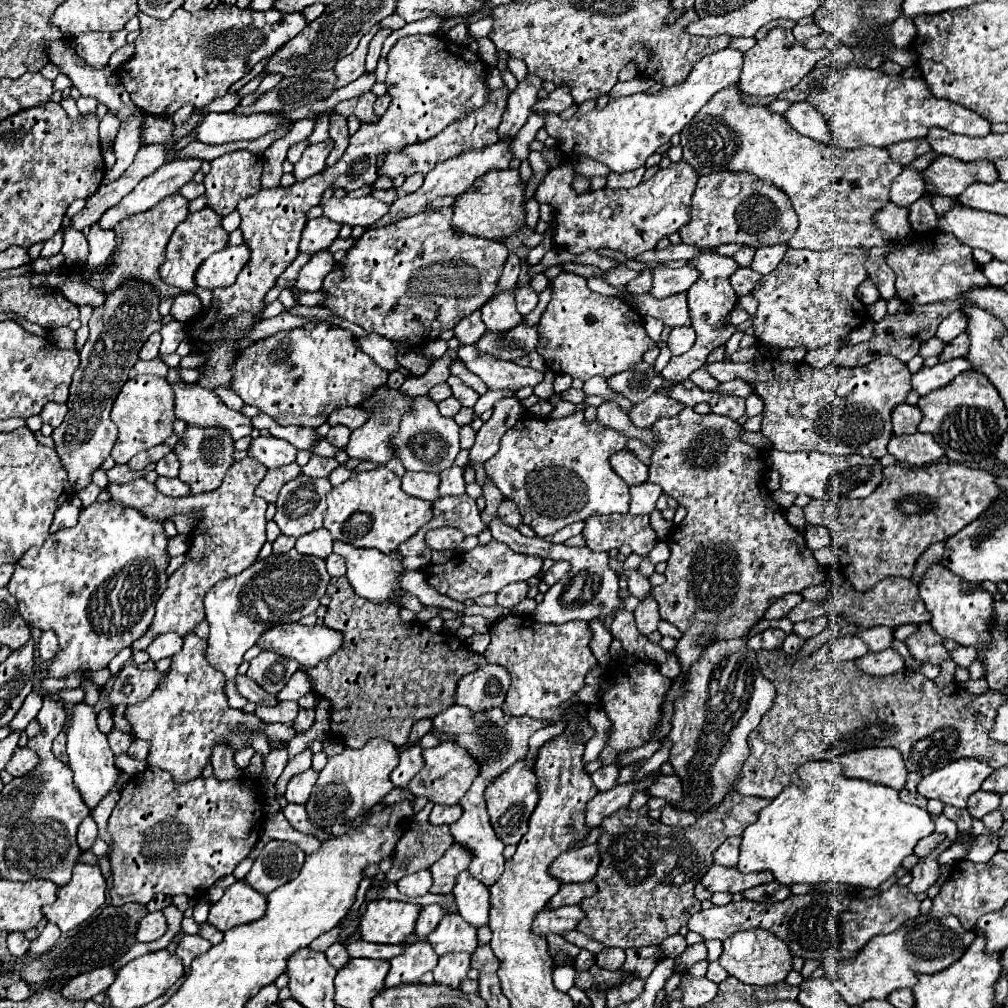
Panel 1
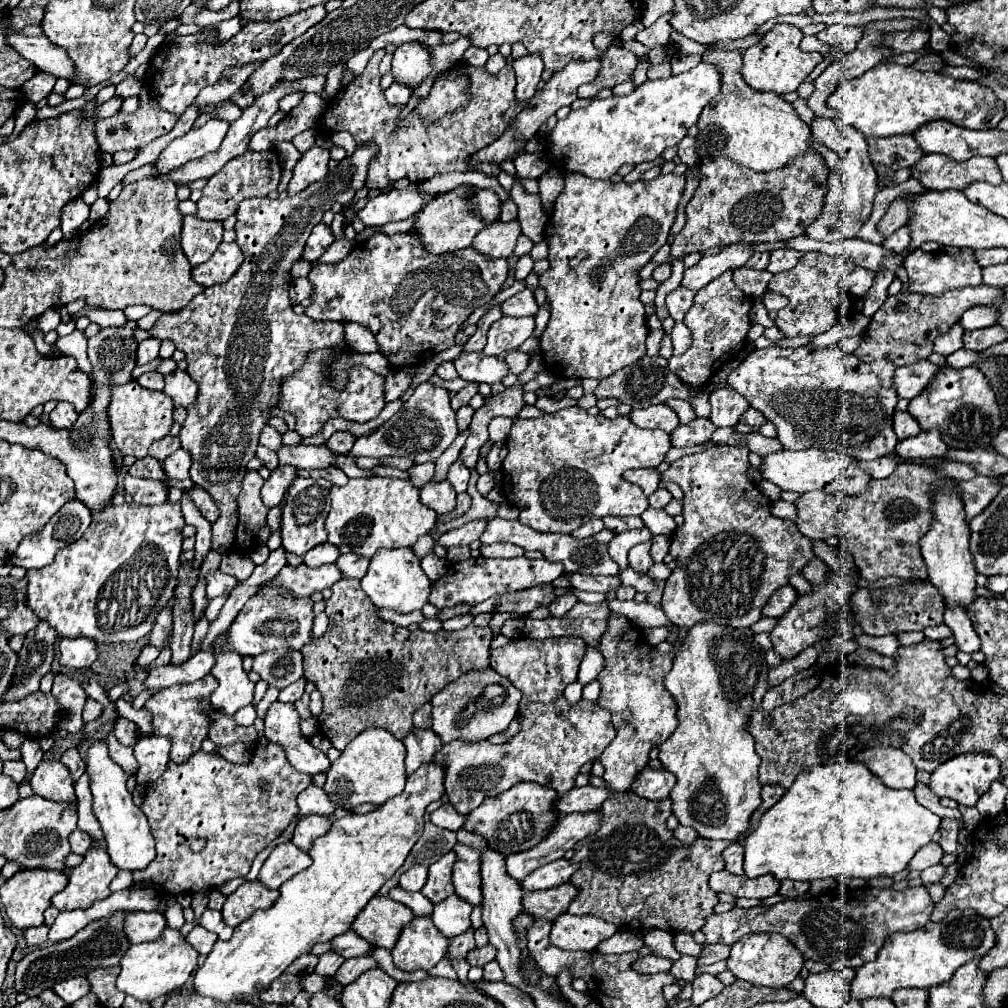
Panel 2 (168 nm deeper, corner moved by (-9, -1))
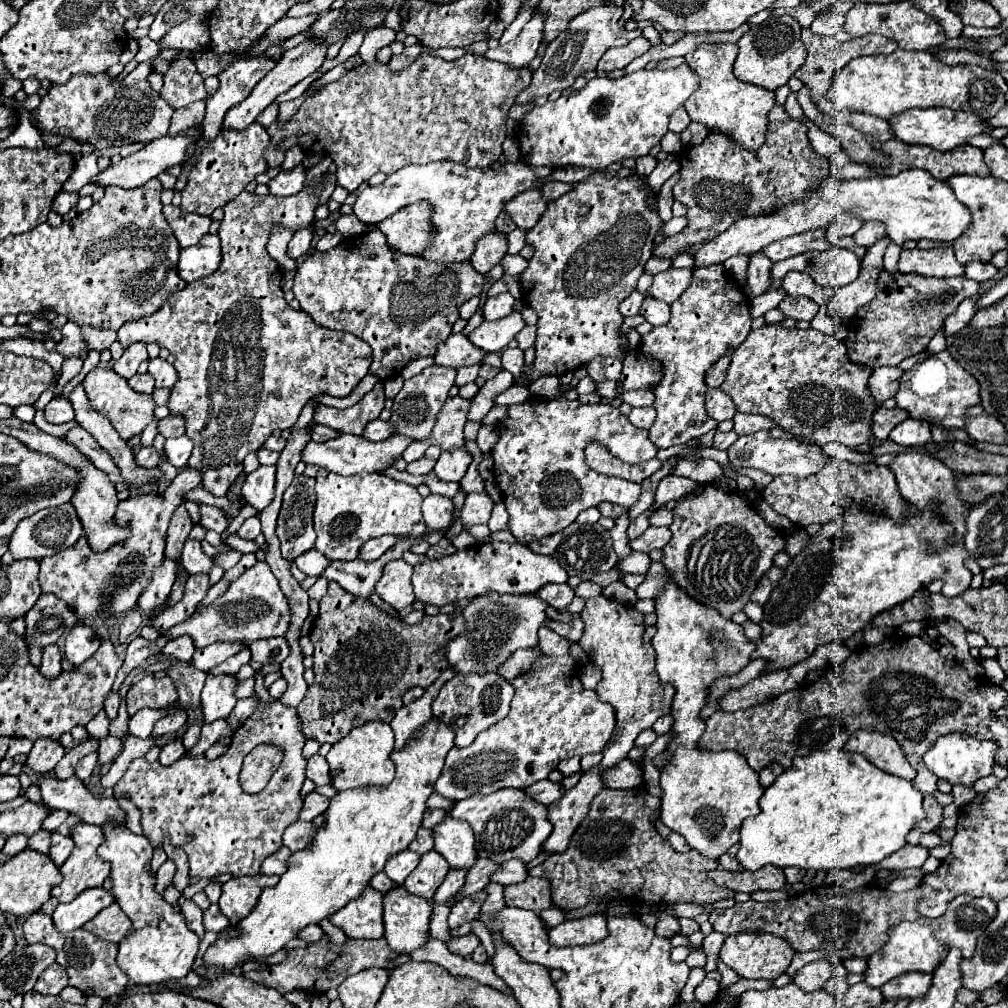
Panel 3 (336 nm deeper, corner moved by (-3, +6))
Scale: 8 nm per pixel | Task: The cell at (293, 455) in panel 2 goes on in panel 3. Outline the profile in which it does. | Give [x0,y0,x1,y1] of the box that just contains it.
[300,435,410,475]

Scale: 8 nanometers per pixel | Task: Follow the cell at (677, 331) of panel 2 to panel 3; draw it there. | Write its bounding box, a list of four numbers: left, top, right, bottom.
[640,299,670,325]

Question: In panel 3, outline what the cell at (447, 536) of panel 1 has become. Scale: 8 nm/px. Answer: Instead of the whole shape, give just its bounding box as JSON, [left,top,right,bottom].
[460,493,494,527]

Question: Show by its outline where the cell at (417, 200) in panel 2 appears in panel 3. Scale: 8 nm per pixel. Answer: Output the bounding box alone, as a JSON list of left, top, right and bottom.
[354,161,538,263]

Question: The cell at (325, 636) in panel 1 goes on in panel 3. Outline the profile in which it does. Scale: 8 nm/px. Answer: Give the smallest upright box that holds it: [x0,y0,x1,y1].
[166,561,292,647]

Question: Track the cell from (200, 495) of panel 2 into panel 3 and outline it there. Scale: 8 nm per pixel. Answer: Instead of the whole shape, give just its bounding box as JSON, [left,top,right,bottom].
[200,505,228,533]

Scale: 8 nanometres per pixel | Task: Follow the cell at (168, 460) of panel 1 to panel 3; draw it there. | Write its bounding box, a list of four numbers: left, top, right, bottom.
[164,435,192,469]

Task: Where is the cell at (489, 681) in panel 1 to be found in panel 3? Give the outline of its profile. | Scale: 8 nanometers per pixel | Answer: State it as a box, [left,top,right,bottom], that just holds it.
[432,673,514,747]

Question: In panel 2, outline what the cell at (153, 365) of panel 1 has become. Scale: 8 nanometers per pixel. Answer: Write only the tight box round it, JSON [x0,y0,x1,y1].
[138,372,164,390]

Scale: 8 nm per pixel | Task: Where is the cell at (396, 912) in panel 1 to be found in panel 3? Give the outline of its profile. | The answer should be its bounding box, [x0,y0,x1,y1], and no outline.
[332,887,384,939]

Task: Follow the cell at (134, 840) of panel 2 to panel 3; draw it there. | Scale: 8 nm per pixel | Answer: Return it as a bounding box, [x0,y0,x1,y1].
[98,821,200,985]

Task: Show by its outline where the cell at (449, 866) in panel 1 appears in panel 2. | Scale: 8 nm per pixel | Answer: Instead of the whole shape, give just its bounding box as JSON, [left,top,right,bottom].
[420,852,456,904]

